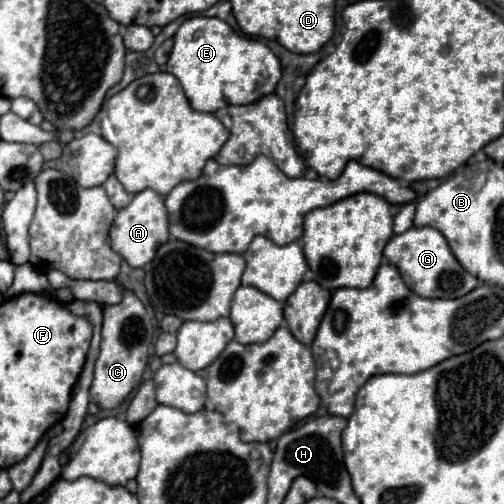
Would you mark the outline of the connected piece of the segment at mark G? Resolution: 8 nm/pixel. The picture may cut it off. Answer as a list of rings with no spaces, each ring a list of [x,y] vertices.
[[[432,226],[410,228],[402,234],[392,236],[384,248],[384,258],[388,258],[388,262],[400,270],[404,284],[424,298],[460,298],[478,286],[476,276],[472,276],[458,264],[442,232]]]

